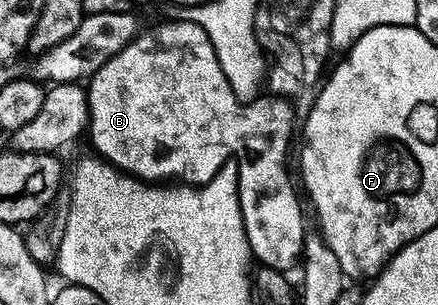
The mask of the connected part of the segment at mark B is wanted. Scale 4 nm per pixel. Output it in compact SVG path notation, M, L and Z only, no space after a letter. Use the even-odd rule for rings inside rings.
M170 20L170 24L161 24L150 32L142 31L134 36L131 43L123 46L123 50L88 81L87 136L97 147L94 148L96 155L122 172L150 182L174 180L190 186L206 184L227 163L226 148L237 156L233 158L237 165L237 190L241 193L241 221L249 236L252 259L258 265L288 273L289 268L298 267L307 239L301 200L285 165L289 139L293 136L293 108L281 96L261 94L256 100L238 100L215 58L203 26L194 20Z

